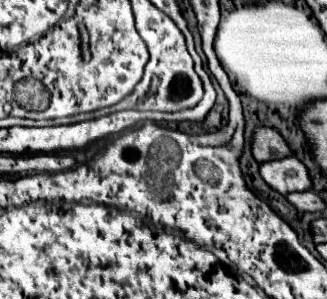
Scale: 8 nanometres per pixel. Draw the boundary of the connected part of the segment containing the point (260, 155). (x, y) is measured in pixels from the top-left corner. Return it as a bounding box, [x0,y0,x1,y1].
[252,126,290,162]

